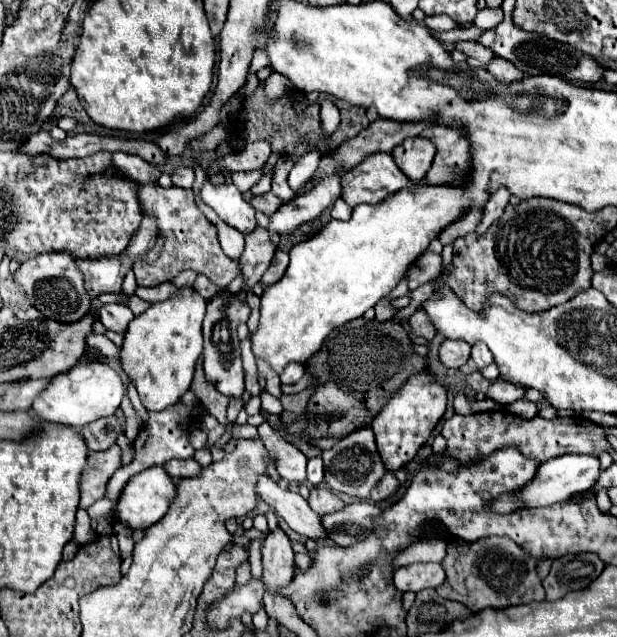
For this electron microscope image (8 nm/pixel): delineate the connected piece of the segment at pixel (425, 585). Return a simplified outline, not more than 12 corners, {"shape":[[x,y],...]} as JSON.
{"shape":[[413,563],[393,573],[399,591],[435,589],[445,581],[439,563]]}

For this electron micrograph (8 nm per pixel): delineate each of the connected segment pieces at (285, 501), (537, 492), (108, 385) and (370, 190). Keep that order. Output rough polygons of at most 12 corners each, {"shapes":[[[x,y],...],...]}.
{"shapes":[[[271,477],[257,483],[259,497],[287,525],[309,539],[327,539],[321,517]],[[561,455],[539,465],[519,493],[503,493],[491,513],[543,507],[587,491],[599,459]],[[101,361],[51,379],[31,409],[83,427],[119,409],[119,375]],[[391,153],[343,173],[341,199],[379,203],[409,181]]]}

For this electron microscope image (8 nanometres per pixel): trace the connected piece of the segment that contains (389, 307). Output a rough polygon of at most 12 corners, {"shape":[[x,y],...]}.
{"shape":[[383,297],[375,305],[375,319],[395,317],[393,301]]}

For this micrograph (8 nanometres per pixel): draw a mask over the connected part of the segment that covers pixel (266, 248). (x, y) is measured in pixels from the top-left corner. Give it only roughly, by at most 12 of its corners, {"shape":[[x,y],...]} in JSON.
{"shape":[[265,229],[245,237],[239,257],[245,293],[271,265],[275,245]]}

